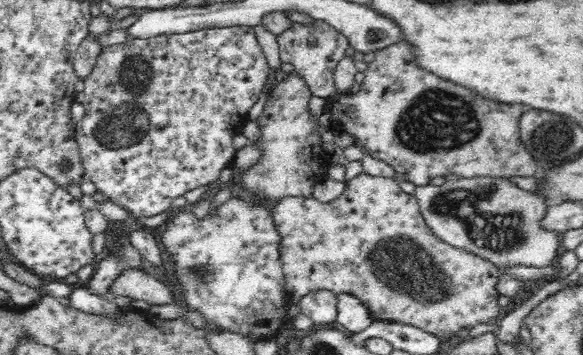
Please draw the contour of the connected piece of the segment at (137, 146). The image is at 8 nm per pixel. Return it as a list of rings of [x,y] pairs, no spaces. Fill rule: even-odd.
[[[226,26],[193,28],[186,32],[169,32],[148,39],[129,39],[101,50],[92,73],[84,78],[84,99],[81,102],[85,109],[84,118],[80,123],[75,137],[79,149],[79,157],[83,170],[94,182],[94,186],[102,191],[112,203],[130,211],[134,217],[154,217],[160,215],[173,205],[175,198],[188,191],[214,182],[223,169],[232,166],[238,154],[234,147],[234,136],[242,134],[244,126],[249,121],[248,111],[256,105],[260,95],[267,87],[269,66],[254,30],[250,26]]]

